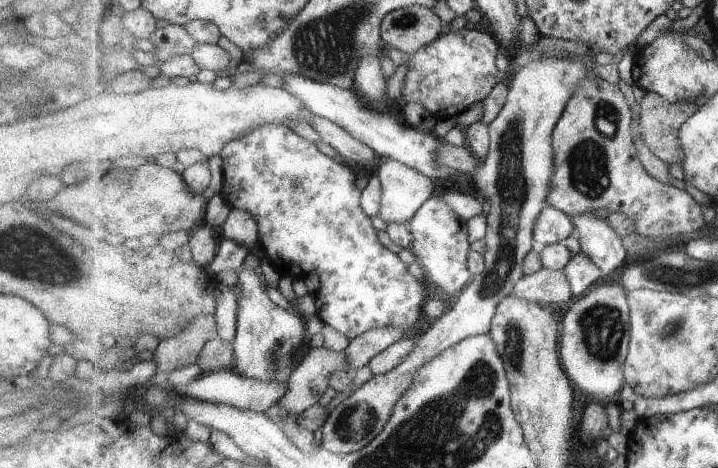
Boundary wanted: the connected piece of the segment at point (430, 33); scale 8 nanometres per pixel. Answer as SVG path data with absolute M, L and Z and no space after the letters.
M411 5L390 12L382 22L382 39L384 44L399 50L404 56L415 54L423 47L435 42L443 32L441 18L429 7Z

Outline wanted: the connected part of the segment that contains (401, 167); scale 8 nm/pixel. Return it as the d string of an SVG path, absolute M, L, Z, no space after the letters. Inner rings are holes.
M387 159L377 170L376 175L382 182L382 207L378 215L388 226L391 223L407 223L413 220L419 208L423 206L437 190L437 184L431 177L418 170L396 161Z

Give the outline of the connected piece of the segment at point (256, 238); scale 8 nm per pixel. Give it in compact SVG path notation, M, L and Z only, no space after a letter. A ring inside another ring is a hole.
M237 207L231 208L219 234L244 246L248 251L261 246L259 225L255 217L249 211Z

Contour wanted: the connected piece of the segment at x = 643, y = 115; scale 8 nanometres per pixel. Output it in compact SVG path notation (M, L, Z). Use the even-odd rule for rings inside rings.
M646 92L641 99L640 108L640 131L645 145L656 155L660 160L665 162L668 166L677 164L685 160L686 153L682 147L682 138L679 131L681 126L685 124L699 109L700 106L695 104L695 101L681 101L672 103L663 96L657 93Z

